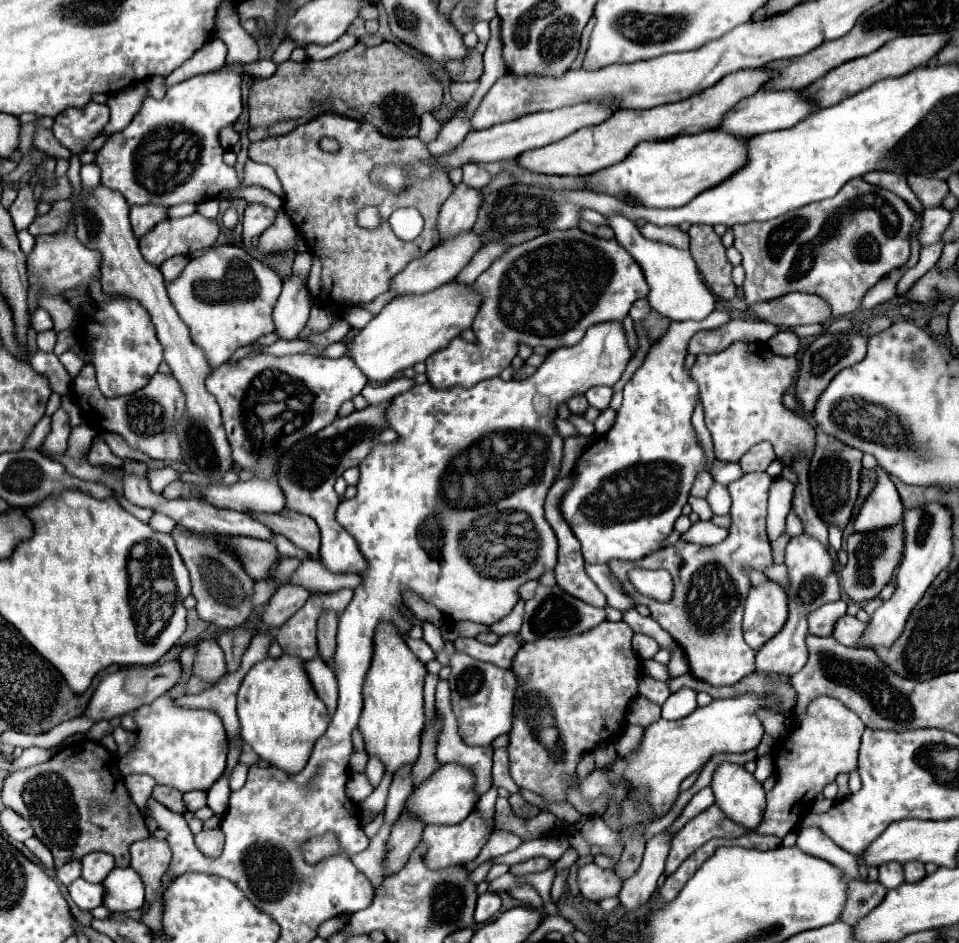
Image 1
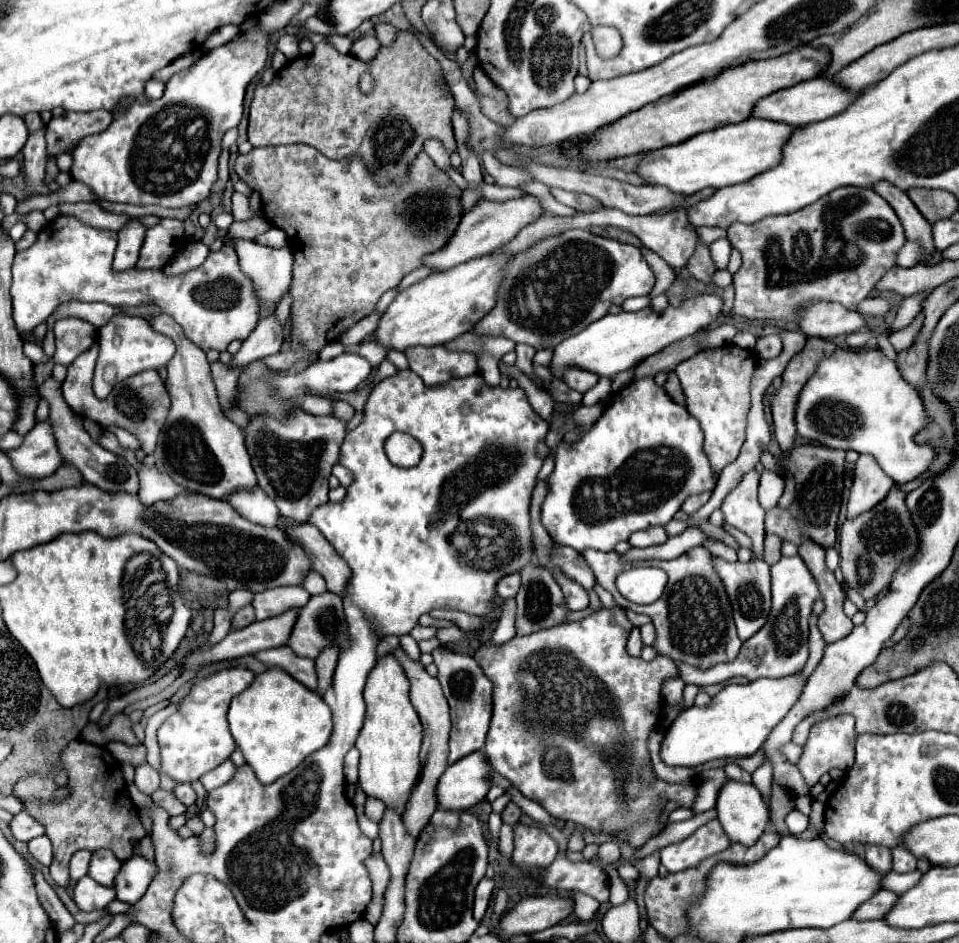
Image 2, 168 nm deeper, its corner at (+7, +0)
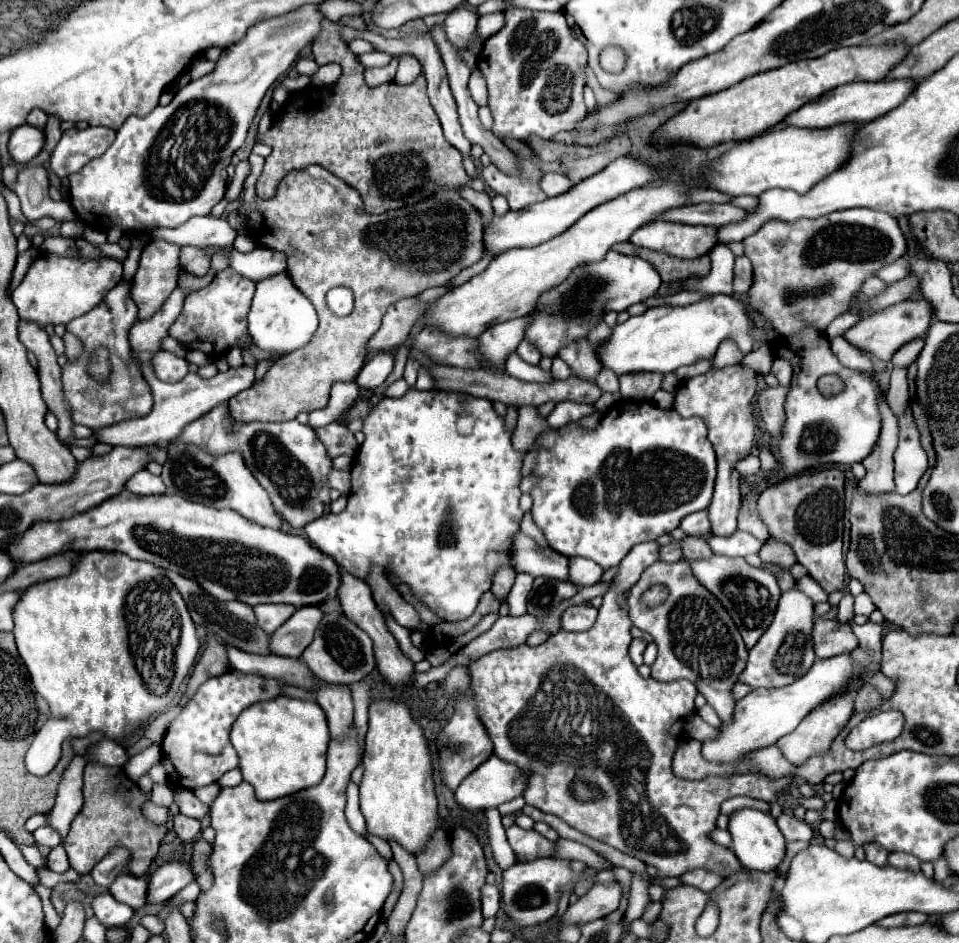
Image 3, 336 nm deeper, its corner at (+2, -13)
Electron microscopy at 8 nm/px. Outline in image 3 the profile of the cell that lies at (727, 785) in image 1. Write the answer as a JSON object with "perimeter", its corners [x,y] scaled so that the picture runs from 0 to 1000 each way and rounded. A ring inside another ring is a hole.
{"perimeter":[[[776,857],[774,861],[765,861],[761,865],[759,880],[763,884],[763,901],[776,920],[788,923],[788,925],[805,925],[818,912],[820,891],[815,887],[813,878],[809,876],[809,870],[803,863],[788,861],[784,857]]]}

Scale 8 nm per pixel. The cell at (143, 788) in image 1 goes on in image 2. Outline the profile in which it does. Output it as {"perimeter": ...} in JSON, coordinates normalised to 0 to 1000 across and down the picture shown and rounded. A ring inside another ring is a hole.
{"perimeter":[[[149,809],[149,811],[141,813],[141,835],[147,841],[157,843],[160,839],[166,837],[166,820],[155,809]]]}

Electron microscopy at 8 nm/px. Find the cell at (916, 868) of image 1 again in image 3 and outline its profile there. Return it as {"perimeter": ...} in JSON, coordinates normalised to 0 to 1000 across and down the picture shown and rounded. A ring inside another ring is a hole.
{"perimeter":[[[928,903],[926,916],[932,918],[932,920],[951,923],[951,925],[957,925],[959,923],[959,912],[953,910],[951,906],[945,906],[945,903]]]}

